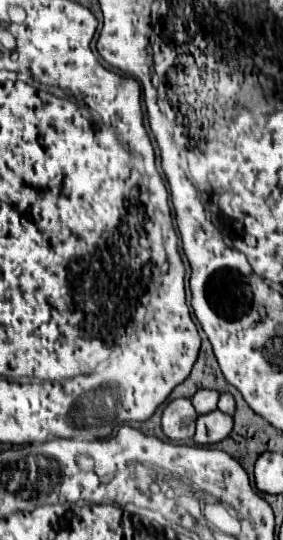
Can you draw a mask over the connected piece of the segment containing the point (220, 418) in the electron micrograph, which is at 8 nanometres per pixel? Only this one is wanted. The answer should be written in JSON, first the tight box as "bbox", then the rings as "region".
{"bbox":[194,410,232,446],"region":[[[212,410],[198,418],[194,442],[200,446],[216,444],[232,432],[232,416],[222,410]]]}

